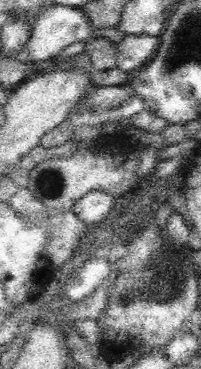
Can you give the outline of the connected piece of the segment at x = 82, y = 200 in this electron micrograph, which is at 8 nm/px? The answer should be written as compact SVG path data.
M93 190L79 198L70 209L87 224L98 224L108 218L116 198L101 190Z

